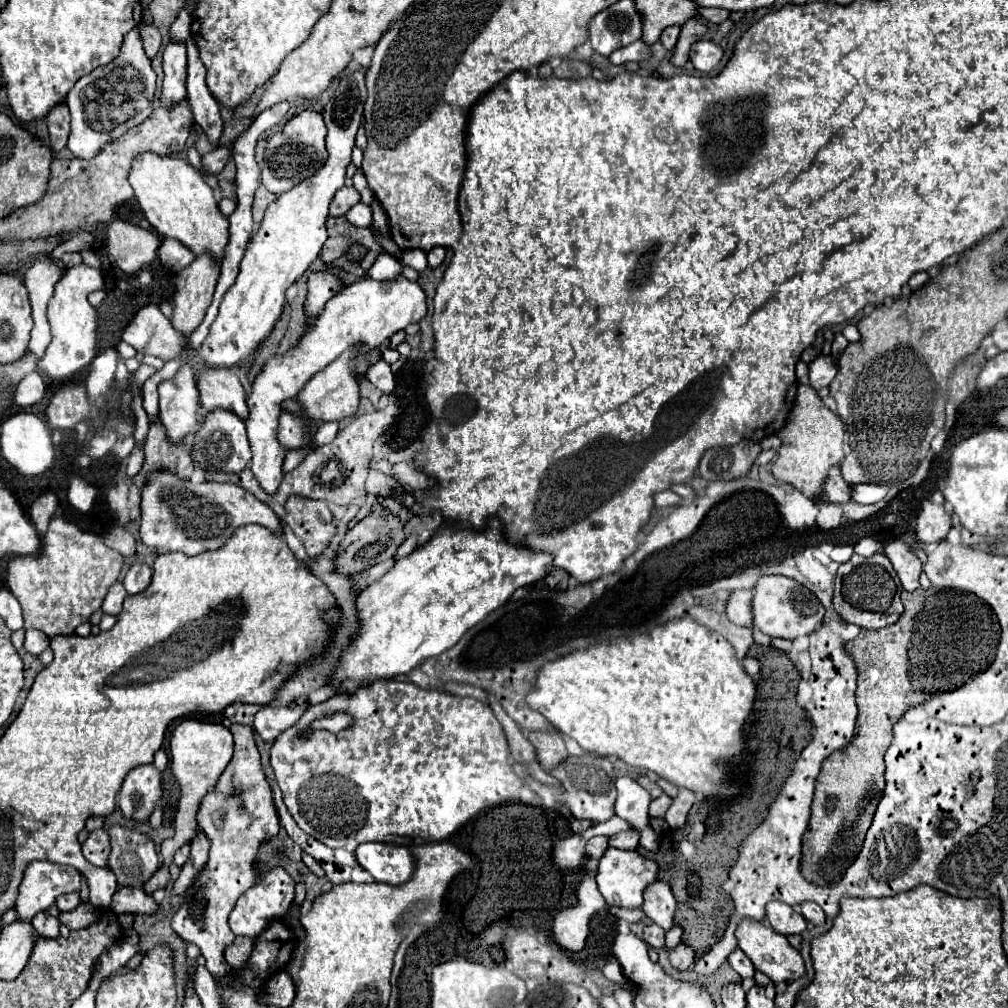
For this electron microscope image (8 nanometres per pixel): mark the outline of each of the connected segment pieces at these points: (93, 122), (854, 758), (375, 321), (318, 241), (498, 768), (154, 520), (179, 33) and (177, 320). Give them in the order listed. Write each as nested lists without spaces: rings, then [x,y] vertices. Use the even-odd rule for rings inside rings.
[[[132,29],[120,47],[120,55],[108,65],[96,67],[86,77],[78,79],[66,97],[66,105],[72,115],[72,131],[68,139],[68,149],[76,159],[92,159],[98,151],[122,137],[128,129],[140,125],[154,105],[156,73],[150,67],[150,59],[144,55],[138,29]]]
[[[916,589],[912,593],[902,591],[904,613],[894,625],[886,629],[862,633],[848,643],[848,651],[856,657],[858,665],[858,721],[852,743],[848,743],[842,751],[840,759],[828,757],[828,789],[818,789],[818,799],[812,801],[812,817],[810,827],[804,833],[802,845],[802,873],[810,883],[816,885],[834,885],[842,879],[846,869],[858,857],[866,831],[872,825],[876,807],[884,793],[884,753],[892,743],[892,725],[900,719],[904,711],[914,705],[926,701],[926,697],[956,689],[964,685],[968,679],[974,679],[980,671],[984,671],[996,657],[996,647],[1000,643],[1000,623],[992,615],[992,609],[976,597],[974,593],[964,593],[960,589]]]
[[[400,277],[396,283],[380,283],[372,279],[364,279],[354,283],[340,293],[336,293],[312,321],[308,331],[300,337],[298,345],[284,355],[270,357],[260,373],[256,375],[252,389],[248,393],[248,411],[250,415],[244,419],[248,429],[248,439],[252,445],[252,463],[250,469],[266,489],[266,493],[274,493],[282,481],[282,465],[288,453],[286,447],[278,441],[278,423],[284,411],[282,403],[286,399],[296,399],[300,389],[312,379],[324,365],[330,365],[338,359],[346,349],[356,349],[356,353],[366,353],[380,347],[394,333],[406,329],[410,323],[420,323],[426,315],[426,295],[418,283],[410,283]]]
[[[362,67],[340,79],[334,97],[322,111],[328,127],[328,161],[316,175],[282,193],[266,209],[258,233],[254,235],[254,239],[250,239],[246,247],[246,255],[240,263],[236,283],[222,297],[218,317],[212,323],[206,341],[194,355],[194,361],[208,365],[238,365],[242,361],[254,359],[260,349],[260,343],[272,333],[276,321],[282,315],[286,289],[294,285],[310,267],[310,263],[318,259],[320,249],[328,237],[324,225],[328,217],[328,205],[334,193],[344,187],[346,167],[350,163],[356,131],[362,121],[367,97],[366,71],[368,69]]]
[[[374,681],[372,685],[368,685],[366,691],[358,689],[354,693],[340,693],[334,695],[324,703],[318,705],[308,705],[308,709],[304,711],[304,715],[298,719],[295,725],[286,729],[272,745],[270,749],[270,763],[276,775],[276,781],[282,789],[284,795],[284,803],[288,807],[288,813],[294,817],[294,821],[298,823],[298,827],[312,835],[314,839],[322,841],[324,845],[332,847],[332,849],[346,849],[346,851],[354,851],[358,845],[362,843],[372,843],[372,841],[380,841],[380,843],[390,843],[390,845],[422,845],[422,843],[436,843],[436,841],[444,841],[448,839],[456,829],[460,829],[468,819],[472,819],[476,813],[480,813],[482,809],[488,807],[496,807],[508,803],[508,801],[516,801],[518,793],[522,789],[522,781],[518,779],[518,775],[512,769],[510,763],[510,751],[508,751],[508,741],[504,737],[504,731],[500,727],[500,723],[496,721],[494,713],[488,709],[486,703],[472,699],[472,697],[456,697],[450,693],[444,693],[440,689],[422,689],[410,681]],[[332,713],[348,713],[354,721],[348,729],[342,729],[338,733],[330,733],[330,731],[310,731],[304,733],[304,729],[308,725],[312,725],[316,719],[328,717]]]
[[[154,469],[146,475],[148,481],[142,487],[140,501],[140,539],[160,553],[180,551],[184,555],[198,555],[206,549],[218,549],[238,527],[248,523],[258,523],[280,533],[276,513],[240,485],[216,481],[192,483],[168,469]]]
[[[186,5],[170,27],[169,34],[172,41],[186,41],[190,37],[190,15],[186,13]]]
[[[208,253],[198,255],[188,267],[184,267],[176,277],[174,295],[174,329],[190,335],[204,319],[206,309],[212,303],[212,295],[220,277],[220,261],[212,259]]]

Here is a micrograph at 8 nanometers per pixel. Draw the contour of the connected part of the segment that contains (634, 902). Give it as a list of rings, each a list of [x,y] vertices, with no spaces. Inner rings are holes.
[[[608,847],[606,853],[600,857],[596,882],[608,905],[640,907],[642,905],[642,891],[646,889],[646,885],[656,881],[656,873],[658,873],[656,861],[642,857],[638,851],[620,851],[620,849]]]

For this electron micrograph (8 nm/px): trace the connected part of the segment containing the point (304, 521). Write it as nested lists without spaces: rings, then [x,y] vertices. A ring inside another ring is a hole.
[[[290,497],[286,509],[290,511],[286,517],[288,527],[304,543],[306,555],[310,559],[318,559],[336,535],[332,511],[324,501],[312,501],[304,497]]]

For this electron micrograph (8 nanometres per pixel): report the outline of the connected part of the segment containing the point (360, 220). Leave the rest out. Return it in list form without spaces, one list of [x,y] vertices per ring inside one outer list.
[[[356,203],[348,213],[346,213],[346,219],[356,225],[356,227],[368,227],[372,223],[372,211],[368,205],[364,203]]]

